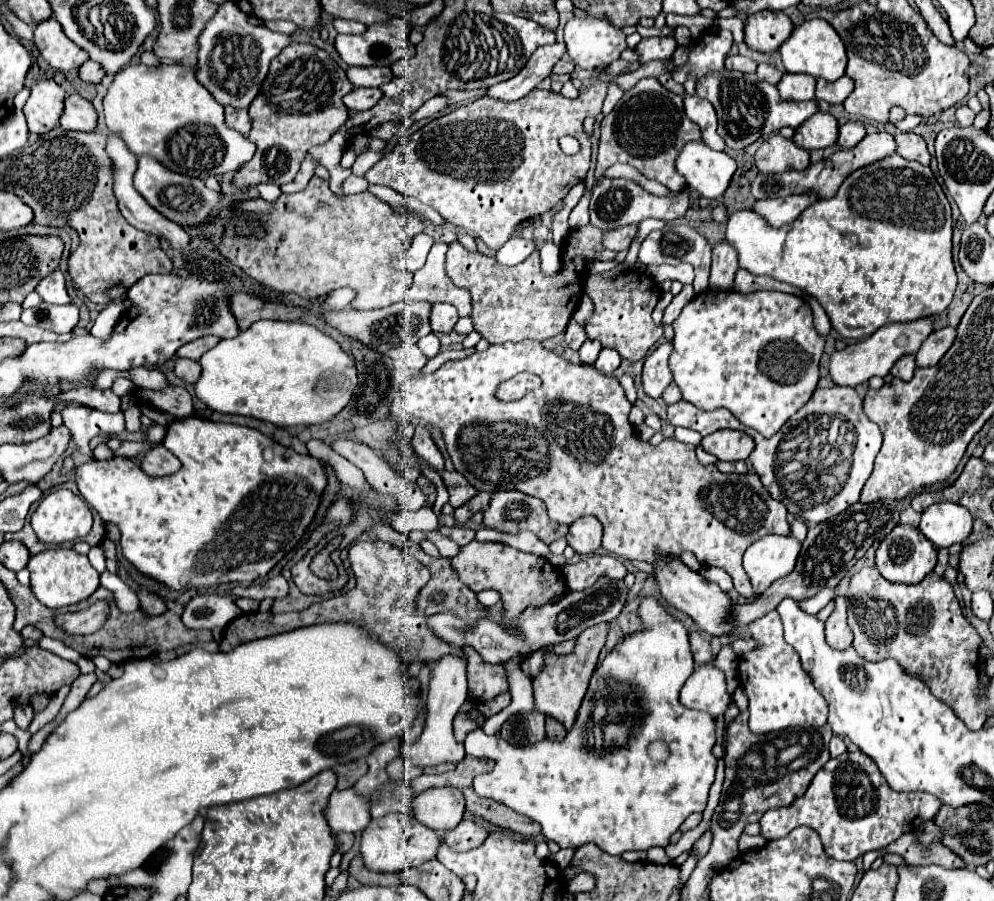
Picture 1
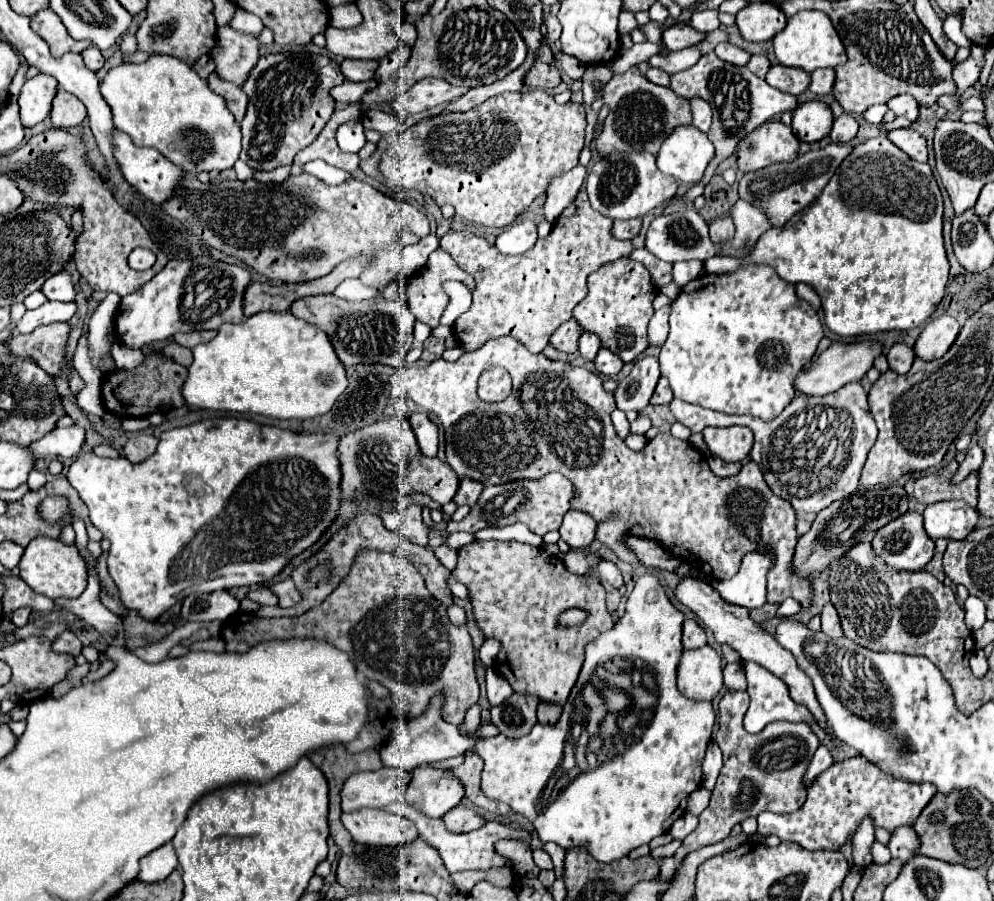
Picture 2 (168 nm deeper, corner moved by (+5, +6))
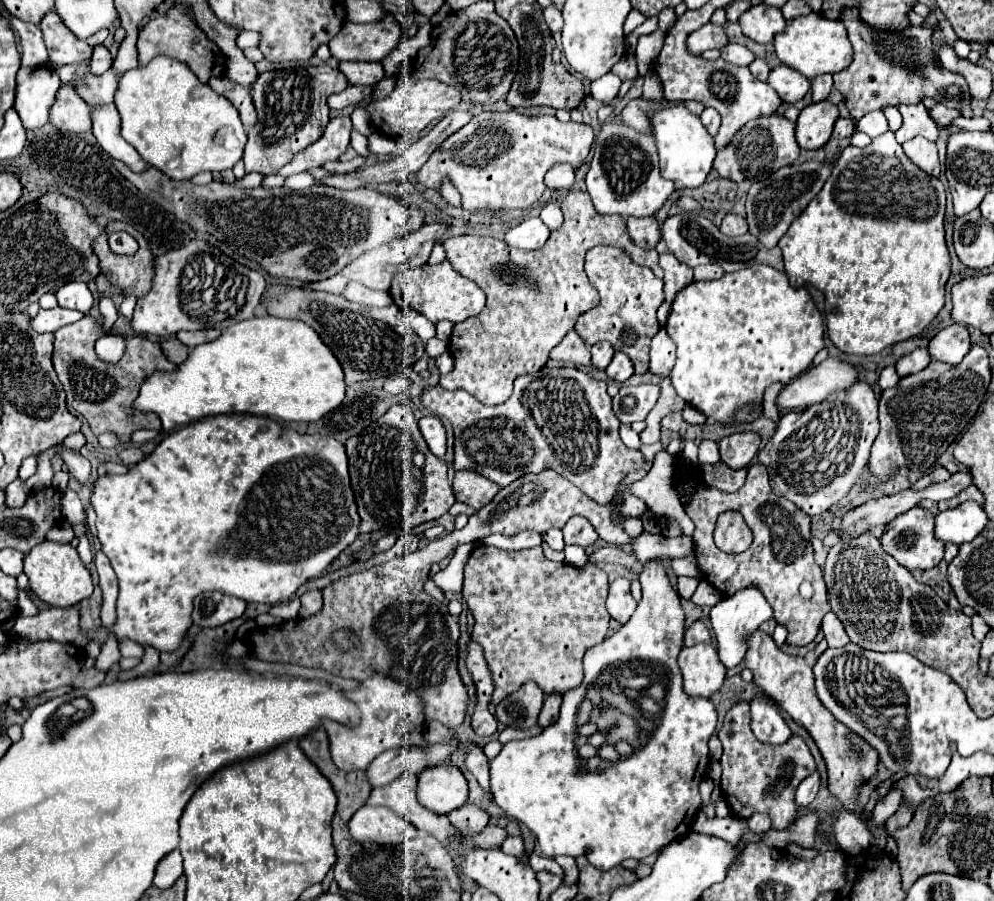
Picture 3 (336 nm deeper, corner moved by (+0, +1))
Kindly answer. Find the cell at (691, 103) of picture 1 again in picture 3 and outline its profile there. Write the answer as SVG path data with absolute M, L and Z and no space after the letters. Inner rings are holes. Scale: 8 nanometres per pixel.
M705 109L705 111L701 113L701 121L703 121L705 129L707 129L711 135L715 135L717 129L719 129L719 125L721 125L721 115L719 115L715 109Z

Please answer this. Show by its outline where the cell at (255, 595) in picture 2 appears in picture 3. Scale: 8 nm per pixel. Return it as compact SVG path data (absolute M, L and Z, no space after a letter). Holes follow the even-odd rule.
M293 597L293 599L291 599L291 601L287 601L287 603L273 605L269 613L271 613L271 615L275 615L275 617L281 617L283 621L289 621L289 619L299 617L299 609L301 609L301 603L299 603L299 599L297 599L297 597Z

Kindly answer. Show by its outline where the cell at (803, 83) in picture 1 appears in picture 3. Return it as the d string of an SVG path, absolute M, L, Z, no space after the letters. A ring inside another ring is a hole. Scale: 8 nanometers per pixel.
M787 65L775 67L769 73L769 81L767 83L779 93L783 103L795 103L795 101L803 99L803 95L811 87L807 77L803 77L801 73L795 73L795 69L791 69Z

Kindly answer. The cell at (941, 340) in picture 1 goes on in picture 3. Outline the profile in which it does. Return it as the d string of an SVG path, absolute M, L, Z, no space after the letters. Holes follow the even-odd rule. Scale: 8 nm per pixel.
M949 325L929 341L929 353L935 361L957 365L971 347L969 331L963 325Z

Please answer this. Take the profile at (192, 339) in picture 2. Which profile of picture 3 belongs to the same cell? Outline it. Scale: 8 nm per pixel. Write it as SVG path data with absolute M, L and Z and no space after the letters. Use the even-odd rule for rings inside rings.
M179 331L179 333L177 333L177 339L179 339L181 343L185 343L189 349L193 349L193 347L209 341L207 331Z

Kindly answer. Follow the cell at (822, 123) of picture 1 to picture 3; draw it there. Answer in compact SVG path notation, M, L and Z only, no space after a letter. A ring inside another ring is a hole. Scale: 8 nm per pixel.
M825 101L807 105L797 119L797 143L803 149L819 149L823 147L833 131L835 121L839 119L837 105Z

